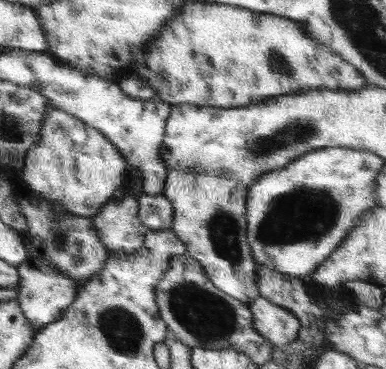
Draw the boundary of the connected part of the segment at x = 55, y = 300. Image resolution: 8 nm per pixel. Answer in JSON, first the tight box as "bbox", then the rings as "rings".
{"bbox":[16,257,79,330],"rings":[[[28,257],[22,264],[16,266],[20,275],[20,288],[17,291],[17,300],[22,314],[36,330],[41,329],[47,324],[60,320],[64,311],[76,298],[79,291],[78,283],[68,275],[60,273],[58,267],[42,259],[32,259]]]}

